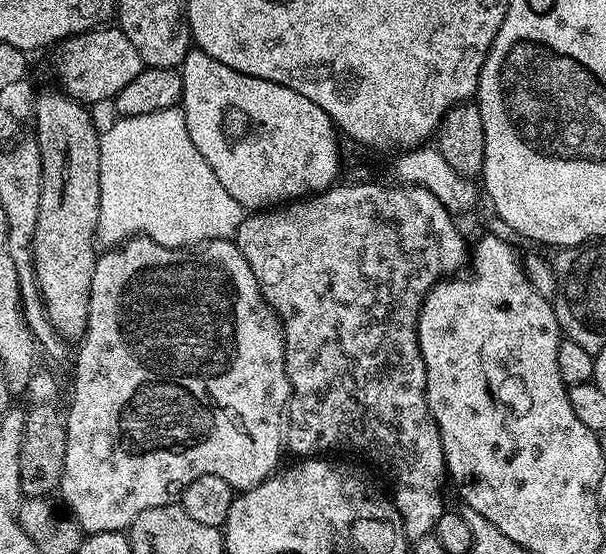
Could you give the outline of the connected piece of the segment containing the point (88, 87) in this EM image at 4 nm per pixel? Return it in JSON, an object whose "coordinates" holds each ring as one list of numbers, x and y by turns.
{"coordinates":[[106,25,101,29,85,31,82,35,72,35,57,44,58,56,54,59,54,67,58,70,61,90,83,104,98,103,101,99,113,100,114,96,140,73,144,66,140,53,136,53,136,45,128,41,124,32,117,26]]}

